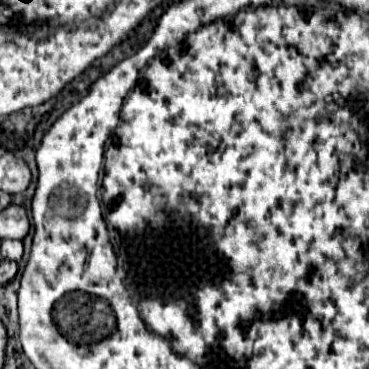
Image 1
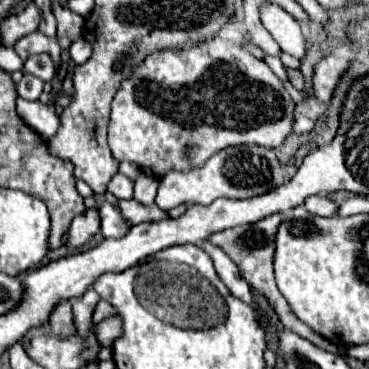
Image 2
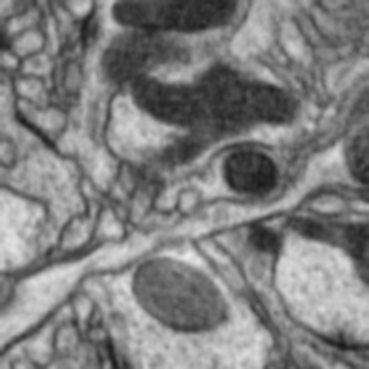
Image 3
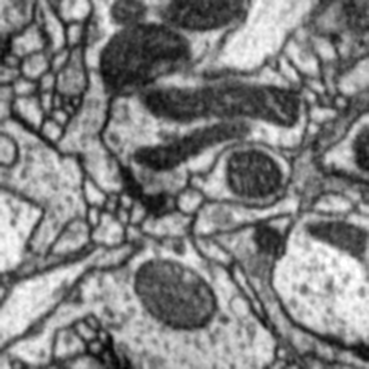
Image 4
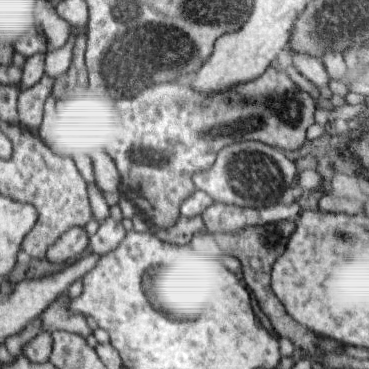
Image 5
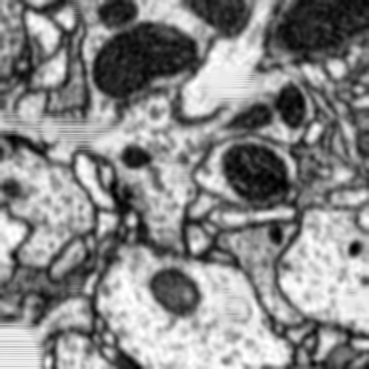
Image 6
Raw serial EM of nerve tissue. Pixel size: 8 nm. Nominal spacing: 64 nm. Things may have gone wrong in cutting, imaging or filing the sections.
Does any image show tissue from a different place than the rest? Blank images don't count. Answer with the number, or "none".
1

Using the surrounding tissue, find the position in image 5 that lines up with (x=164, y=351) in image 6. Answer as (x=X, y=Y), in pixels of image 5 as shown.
(x=157, y=350)

